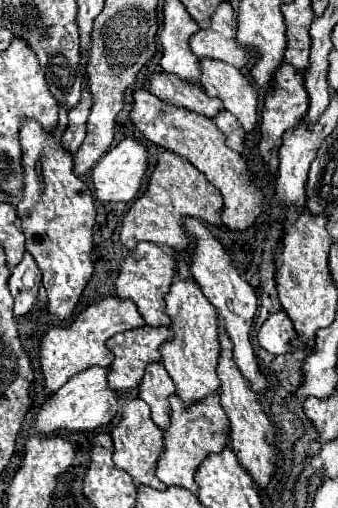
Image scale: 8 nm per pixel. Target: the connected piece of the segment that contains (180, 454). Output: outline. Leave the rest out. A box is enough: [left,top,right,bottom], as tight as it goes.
[157,394,231,492]

